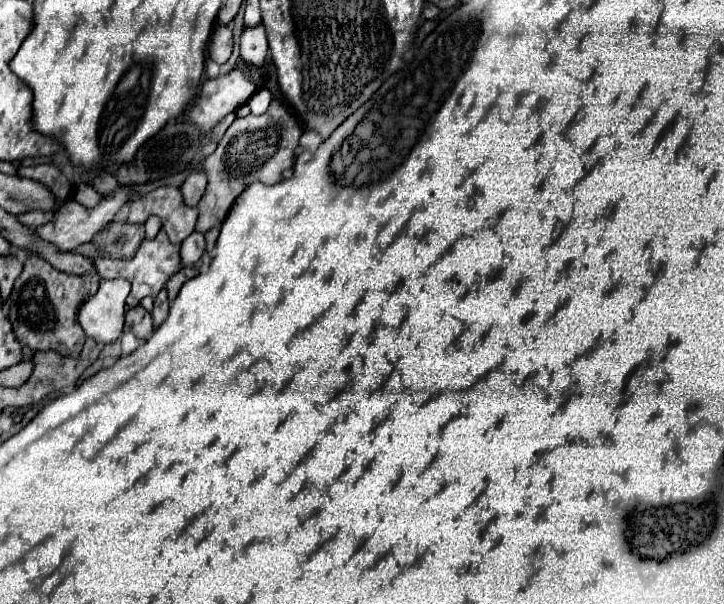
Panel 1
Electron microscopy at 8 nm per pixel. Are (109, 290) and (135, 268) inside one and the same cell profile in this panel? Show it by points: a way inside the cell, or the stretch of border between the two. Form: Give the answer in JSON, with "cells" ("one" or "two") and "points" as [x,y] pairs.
{"cells":"two","points":[[101,280],[120,278],[127,279],[131,283],[131,291],[126,301],[128,309]]}

